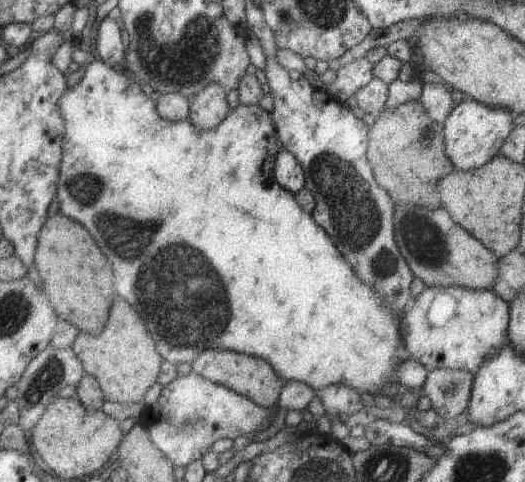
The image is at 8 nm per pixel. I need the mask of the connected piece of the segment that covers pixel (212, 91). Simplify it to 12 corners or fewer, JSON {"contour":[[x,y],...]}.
{"contour":[[214,83],[192,96],[190,124],[216,128],[229,114],[227,91]]}

